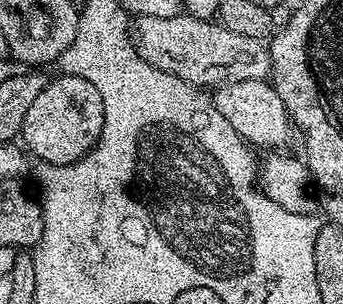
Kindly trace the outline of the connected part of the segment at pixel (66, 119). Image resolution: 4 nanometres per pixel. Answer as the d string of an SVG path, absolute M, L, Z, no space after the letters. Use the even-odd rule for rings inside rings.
M57 74L50 79L43 94L35 98L31 110L27 110L20 139L25 140L24 147L30 153L33 151L42 164L74 164L97 144L104 117L103 98L99 98L99 90L87 78Z

